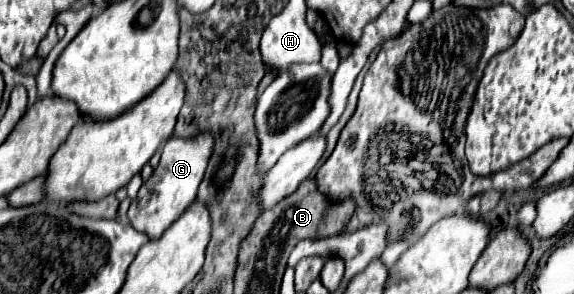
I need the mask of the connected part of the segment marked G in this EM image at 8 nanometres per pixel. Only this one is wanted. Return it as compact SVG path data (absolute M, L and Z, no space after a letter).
M209 131L197 133L195 137L189 139L173 135L165 143L159 167L153 171L151 179L147 179L141 185L137 199L129 207L129 221L137 231L147 233L151 239L161 237L163 231L195 201L209 157L213 155L213 145L215 145L215 135Z

